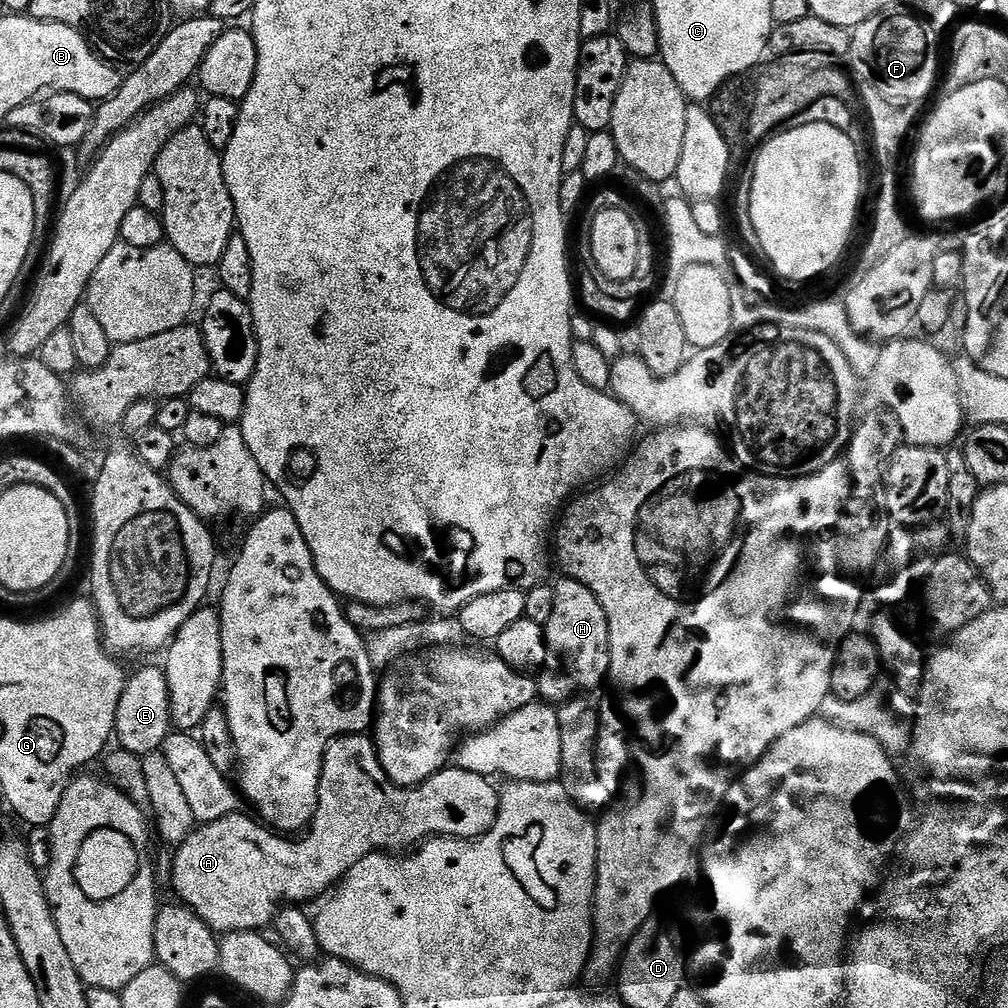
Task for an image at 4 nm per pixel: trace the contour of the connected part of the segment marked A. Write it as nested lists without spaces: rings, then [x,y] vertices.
[[[368,734],[337,736],[328,743],[320,783],[316,817],[307,829],[308,837],[297,844],[291,844],[288,841],[291,839],[273,834],[267,827],[259,828],[251,815],[233,814],[216,822],[199,825],[184,844],[175,849],[172,884],[181,896],[177,897],[197,912],[213,932],[227,934],[264,930],[278,915],[276,904],[287,902],[292,906],[304,906],[307,900],[322,895],[331,884],[339,885],[357,862],[373,852],[404,854],[407,848],[415,849],[433,838],[479,840],[494,826],[500,813],[500,792],[492,785],[495,783],[487,776],[462,770],[458,766],[441,768],[417,787],[400,788],[392,783],[380,765],[373,737]]]

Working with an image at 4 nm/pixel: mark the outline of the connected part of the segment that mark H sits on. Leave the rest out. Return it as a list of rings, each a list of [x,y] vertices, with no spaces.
[[[560,578],[554,584],[556,613],[546,626],[548,653],[538,676],[538,692],[547,703],[560,706],[608,680],[610,670],[610,630],[602,602],[582,582]]]

